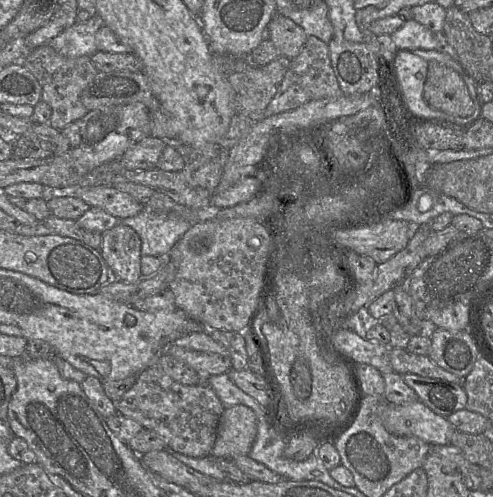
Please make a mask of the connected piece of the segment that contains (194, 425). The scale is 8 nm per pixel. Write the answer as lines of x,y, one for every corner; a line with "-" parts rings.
153,365
142,370
139,374
137,374
135,384
123,395
121,400
119,400
118,402
114,402
114,403
116,405
118,414
134,419
135,421
139,422
145,429
155,431
157,434
159,434
166,442
167,449
173,450
175,452
178,452
178,453
181,453
181,454
184,454
186,456
193,457
193,458
203,458
203,457
207,457
211,455
212,449
215,445
215,441
217,438
217,429
218,429
219,421
220,421
222,413
226,409
221,403
214,389
210,385
199,385
199,384
192,385
192,386
183,385
173,380
167,374
165,374
162,369
160,369
157,366
153,366

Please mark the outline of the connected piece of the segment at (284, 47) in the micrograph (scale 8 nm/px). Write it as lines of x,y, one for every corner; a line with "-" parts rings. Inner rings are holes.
276,13
267,26
267,37
279,51
279,57
290,61
301,52
308,35
291,19

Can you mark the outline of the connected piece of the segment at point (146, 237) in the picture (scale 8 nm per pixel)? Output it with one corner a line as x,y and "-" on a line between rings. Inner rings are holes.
144,209
135,217
119,220
118,223
133,229
141,240
141,255
167,258
174,245
195,224
175,215
160,216

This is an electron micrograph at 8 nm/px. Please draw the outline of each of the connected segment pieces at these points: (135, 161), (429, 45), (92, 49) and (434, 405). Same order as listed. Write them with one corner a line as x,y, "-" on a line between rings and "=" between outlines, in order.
152,136
137,142
120,157
124,170
146,171
156,168
156,164
166,145
166,141
=
414,19
407,21
399,30
390,35
398,50
437,50
458,61
458,55
448,43
444,32
430,30
=
96,14
85,22
76,22
63,30
47,45
59,54
70,58
92,56
98,51
96,33
103,26
105,26
103,19
=
411,373
402,377
415,391
419,400
442,417
447,418
466,407
467,394
461,385

